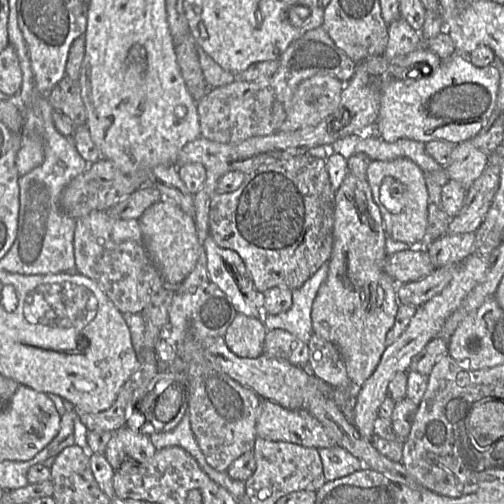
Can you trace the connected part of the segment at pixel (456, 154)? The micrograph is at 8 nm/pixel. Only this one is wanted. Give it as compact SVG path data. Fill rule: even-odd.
M469 141L456 144L445 170L450 180L459 182L468 190L486 168L491 154L486 154Z

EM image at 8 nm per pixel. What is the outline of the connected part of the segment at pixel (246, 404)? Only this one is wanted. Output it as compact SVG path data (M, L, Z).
M212 282L189 293L175 293L169 307L168 329L164 337L186 364L188 385L188 408L190 425L207 464L218 472L228 467L246 452L252 450L256 439L256 421L261 398L252 390L242 386L206 357L205 340L223 337L238 312L229 298Z

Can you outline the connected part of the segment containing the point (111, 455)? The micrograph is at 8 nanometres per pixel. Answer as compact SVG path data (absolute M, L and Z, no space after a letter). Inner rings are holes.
M124 427L113 433L108 442L104 456L115 471L127 459L132 459L139 465L148 463L157 452L150 436Z

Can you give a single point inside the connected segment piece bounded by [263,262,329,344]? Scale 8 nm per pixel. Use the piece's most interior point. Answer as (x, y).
(297, 320)

